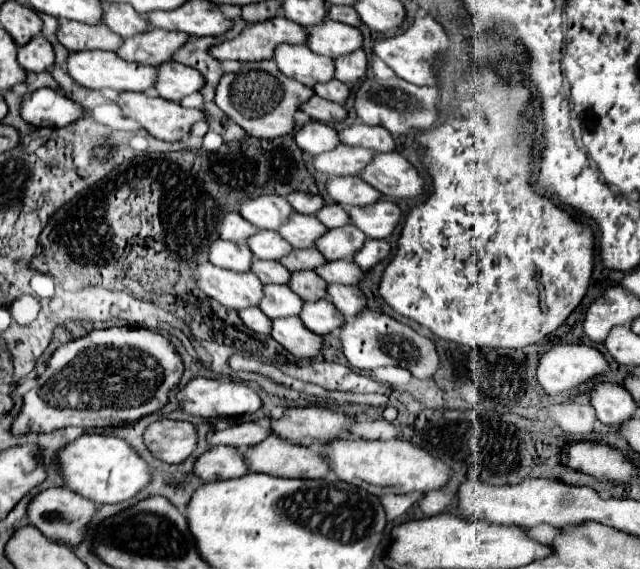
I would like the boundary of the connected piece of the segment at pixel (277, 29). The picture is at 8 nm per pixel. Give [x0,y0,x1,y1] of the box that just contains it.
[211,16,307,60]

